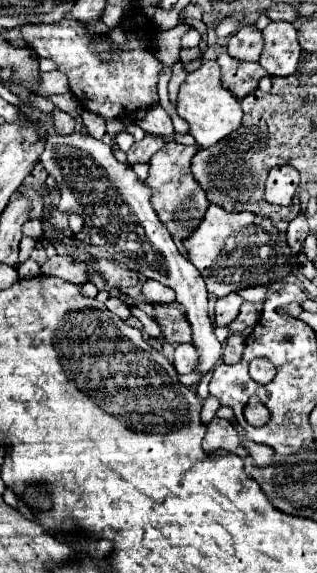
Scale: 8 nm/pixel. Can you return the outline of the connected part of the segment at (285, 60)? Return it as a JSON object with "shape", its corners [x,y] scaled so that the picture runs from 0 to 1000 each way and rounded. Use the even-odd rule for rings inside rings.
{"shape":[[[855,37],[830,51],[830,92],[817,99],[817,113],[849,131],[924,131],[943,110],[950,82],[937,72],[937,51],[905,37]]]}

